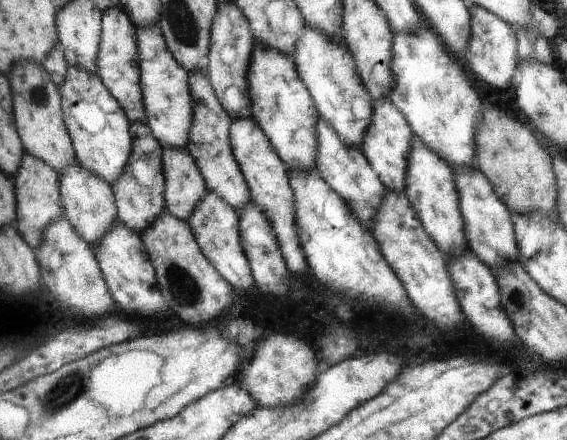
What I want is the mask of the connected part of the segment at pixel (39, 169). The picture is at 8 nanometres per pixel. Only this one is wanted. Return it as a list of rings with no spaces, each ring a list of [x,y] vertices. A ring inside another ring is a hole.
[[[27,154],[21,173],[16,177],[19,199],[19,219],[17,228],[26,241],[35,249],[36,254],[45,242],[50,226],[66,217],[65,204],[61,192],[62,173],[38,156]]]

